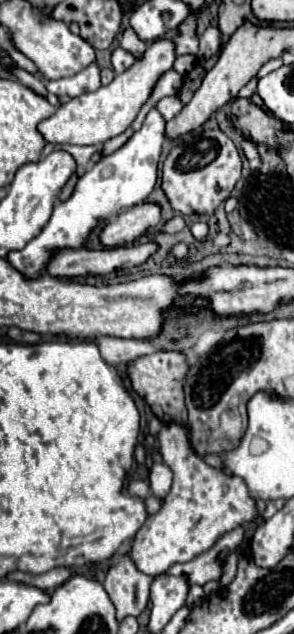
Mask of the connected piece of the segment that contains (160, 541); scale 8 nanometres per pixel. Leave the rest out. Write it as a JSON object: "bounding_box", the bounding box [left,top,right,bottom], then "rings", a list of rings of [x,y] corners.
{"bounding_box":[130,423,258,575],"rings":[[[182,423],[164,425],[158,433],[158,447],[164,463],[174,471],[170,493],[162,499],[158,513],[150,515],[144,527],[134,537],[130,557],[134,565],[146,575],[160,575],[174,563],[186,563],[208,551],[224,533],[246,527],[258,515],[256,499],[246,489],[240,477],[220,473],[208,467],[190,447],[188,429]]]}

